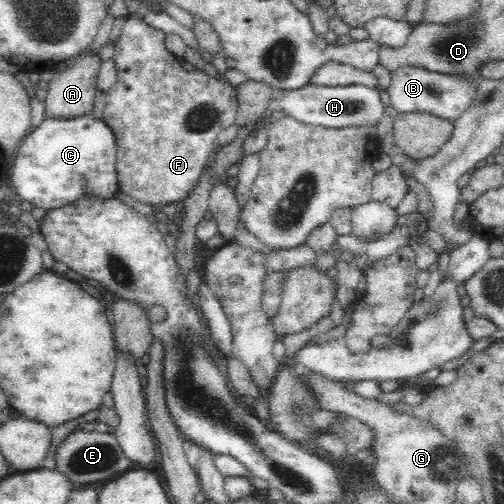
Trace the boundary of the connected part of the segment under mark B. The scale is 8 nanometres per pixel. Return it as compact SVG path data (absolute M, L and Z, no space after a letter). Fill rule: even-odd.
M402 65L400 70L391 72L391 76L392 81L387 92L390 95L391 106L398 113L422 112L437 118L446 118L452 123L468 110L478 86L472 79L466 79L466 76L429 72L418 65Z

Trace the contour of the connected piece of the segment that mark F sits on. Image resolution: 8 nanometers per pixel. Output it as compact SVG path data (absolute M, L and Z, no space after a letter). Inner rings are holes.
M126 17L121 35L114 41L117 82L107 92L103 115L116 138L119 190L155 208L178 203L191 193L215 150L218 135L236 124L238 108L236 86L188 67L166 49L165 36L143 18Z

